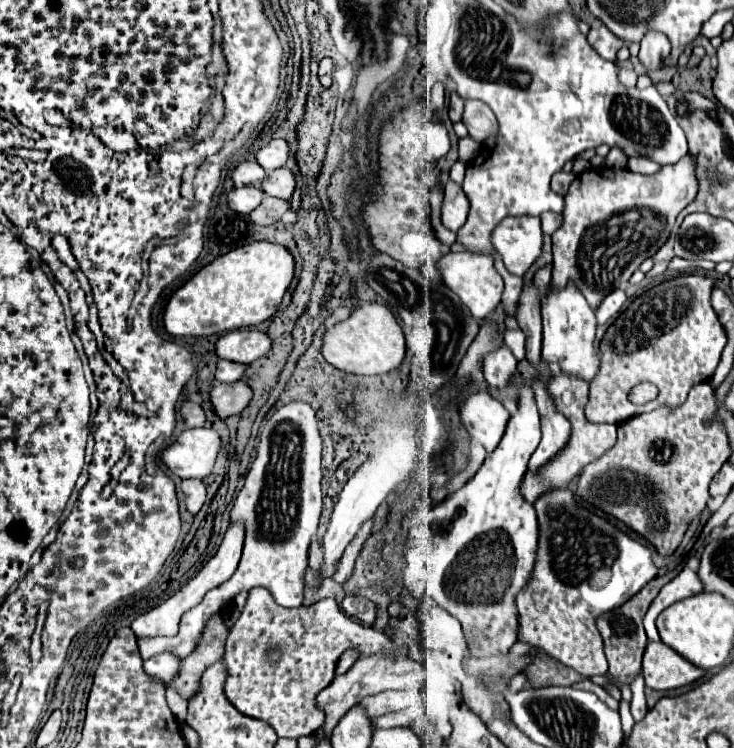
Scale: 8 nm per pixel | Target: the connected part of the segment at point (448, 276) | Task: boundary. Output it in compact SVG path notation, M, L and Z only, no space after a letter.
M449 252L447 256L443 256L437 262L437 270L439 270L445 286L451 288L461 298L461 302L469 308L469 312L475 320L483 320L485 316L489 316L501 302L503 280L497 274L491 256L473 254L473 252Z

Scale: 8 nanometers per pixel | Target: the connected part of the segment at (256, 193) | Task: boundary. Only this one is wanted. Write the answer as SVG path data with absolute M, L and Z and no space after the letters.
M233 188L227 194L229 208L239 214L249 214L261 204L261 200L263 200L263 192L257 188Z

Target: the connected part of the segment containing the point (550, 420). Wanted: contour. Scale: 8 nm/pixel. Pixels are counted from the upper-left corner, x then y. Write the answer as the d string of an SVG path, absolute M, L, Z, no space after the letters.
M535 376L531 382L537 400L537 410L541 416L541 442L529 460L529 470L533 472L539 466L543 466L547 460L551 460L567 444L571 434L569 420L563 418L563 414L557 414L557 408L551 402L551 394L547 392L547 386L539 378L541 376Z

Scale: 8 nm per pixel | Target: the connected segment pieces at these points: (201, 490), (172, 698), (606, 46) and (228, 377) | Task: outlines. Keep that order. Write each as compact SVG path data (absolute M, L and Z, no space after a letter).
M181 480L181 492L187 510L191 514L197 514L205 502L205 484L201 480Z
M167 688L167 704L169 704L171 712L183 722L183 720L185 720L185 712L187 712L187 700L181 698L175 690Z
M603 24L591 26L591 30L587 34L587 40L595 48L595 52L601 58L609 60L609 62L615 62L615 54L623 46L623 40L621 38L615 38L615 34L611 34Z
M219 360L217 362L217 370L215 370L215 380L217 382L237 382L237 380L241 380L243 372L245 372L243 364Z

